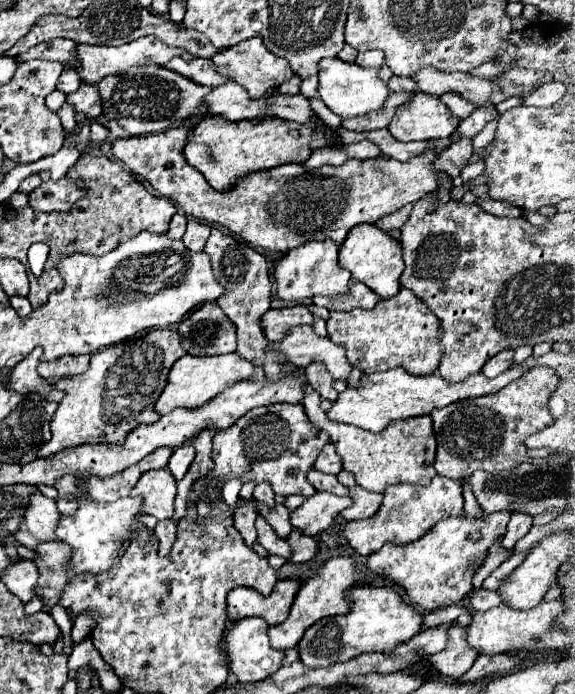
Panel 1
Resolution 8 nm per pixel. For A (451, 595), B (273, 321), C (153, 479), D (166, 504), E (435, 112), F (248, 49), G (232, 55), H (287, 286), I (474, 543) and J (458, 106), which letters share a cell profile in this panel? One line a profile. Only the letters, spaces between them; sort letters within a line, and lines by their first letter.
A I
B
C D
E
F G
H
J

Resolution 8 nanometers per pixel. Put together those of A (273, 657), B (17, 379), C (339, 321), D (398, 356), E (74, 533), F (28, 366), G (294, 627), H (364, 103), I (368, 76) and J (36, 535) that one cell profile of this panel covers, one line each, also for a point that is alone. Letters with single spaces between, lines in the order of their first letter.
A
B F
C D
E
G
H I
J

